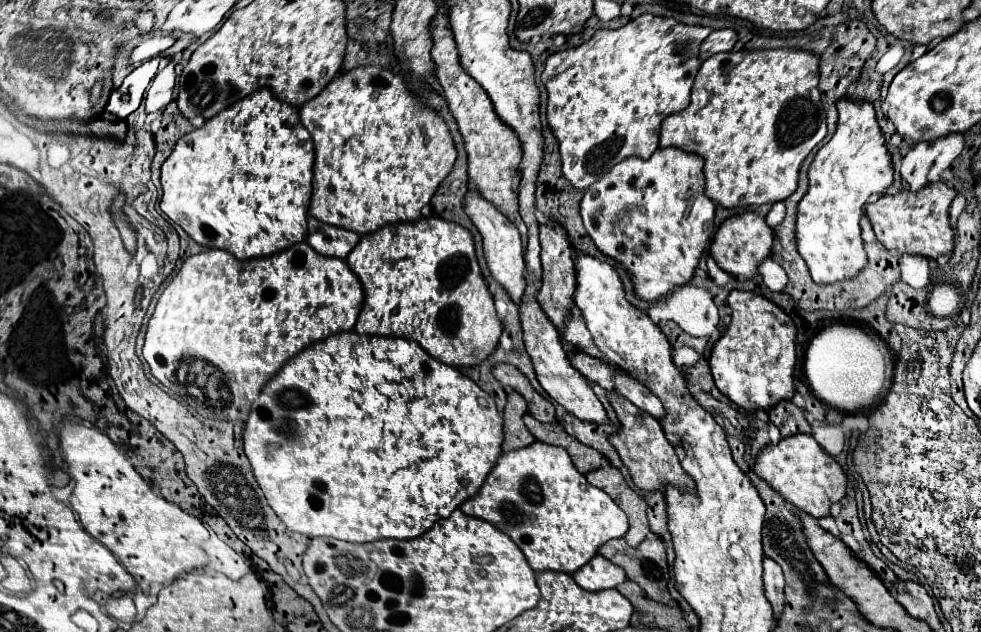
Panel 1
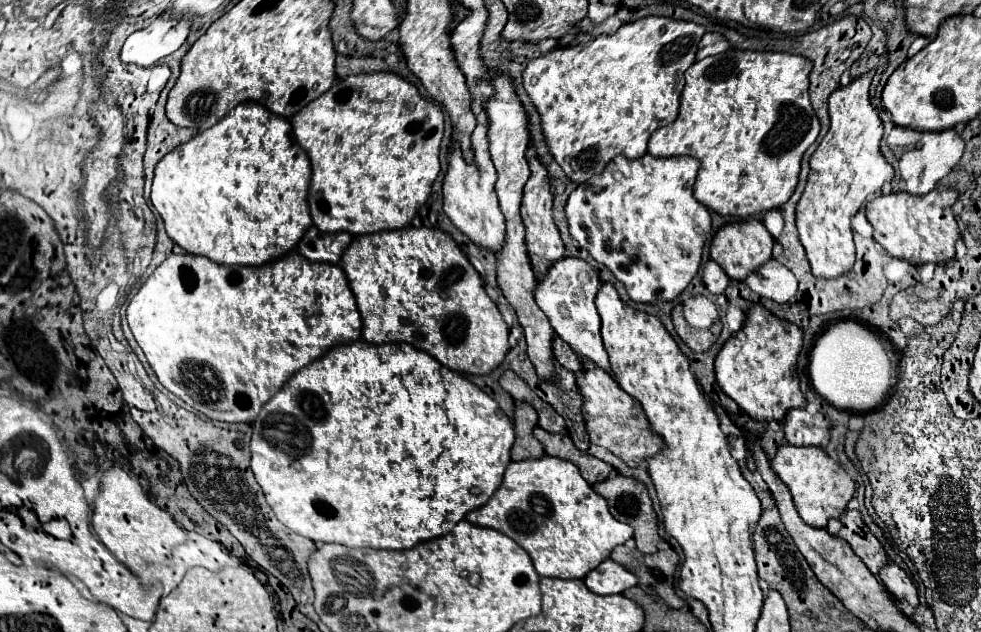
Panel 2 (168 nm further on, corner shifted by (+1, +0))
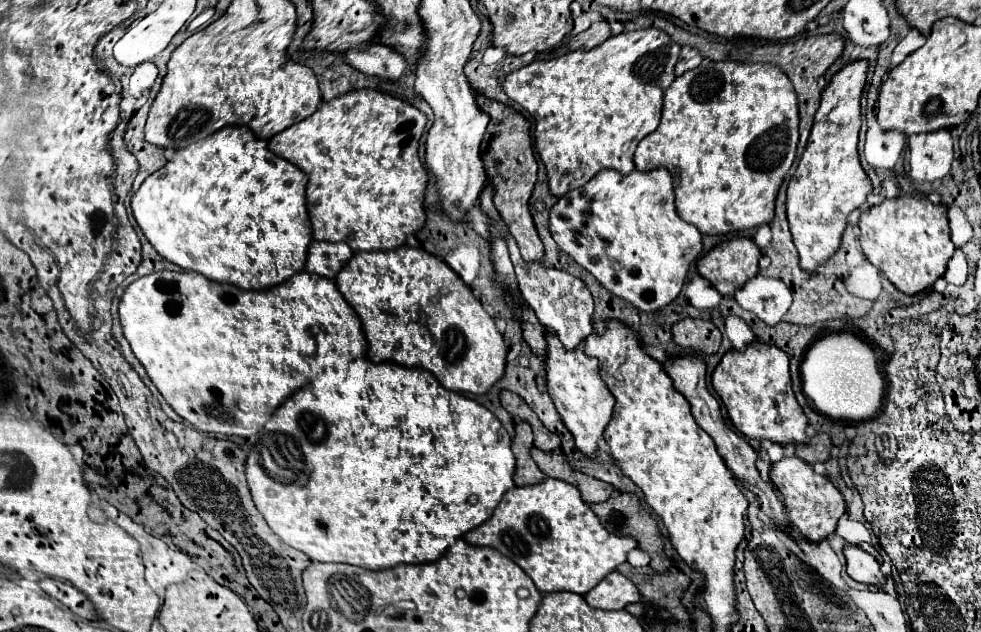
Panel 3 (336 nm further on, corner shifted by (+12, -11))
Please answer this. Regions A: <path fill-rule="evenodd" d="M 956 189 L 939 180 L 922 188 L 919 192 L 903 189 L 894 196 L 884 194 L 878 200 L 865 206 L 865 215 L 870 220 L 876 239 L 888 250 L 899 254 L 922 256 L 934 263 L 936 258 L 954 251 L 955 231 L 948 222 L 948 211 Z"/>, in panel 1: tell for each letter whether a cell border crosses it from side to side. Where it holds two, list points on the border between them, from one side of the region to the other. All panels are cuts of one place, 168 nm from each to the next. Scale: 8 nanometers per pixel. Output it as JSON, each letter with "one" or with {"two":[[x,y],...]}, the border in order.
{"A":"one"}

